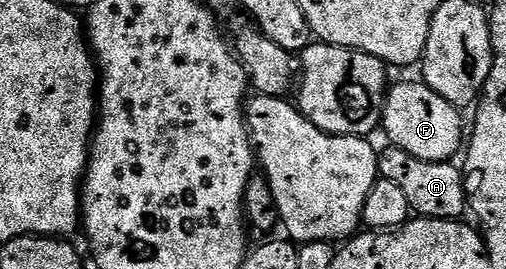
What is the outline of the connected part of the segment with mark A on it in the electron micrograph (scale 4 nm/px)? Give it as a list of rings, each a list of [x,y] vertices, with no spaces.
[[[384,146],[379,151],[379,174],[384,179],[393,181],[405,192],[412,212],[424,219],[453,219],[456,221],[464,218],[468,210],[467,190],[463,184],[462,170],[454,162],[434,163],[421,161],[400,147]]]

